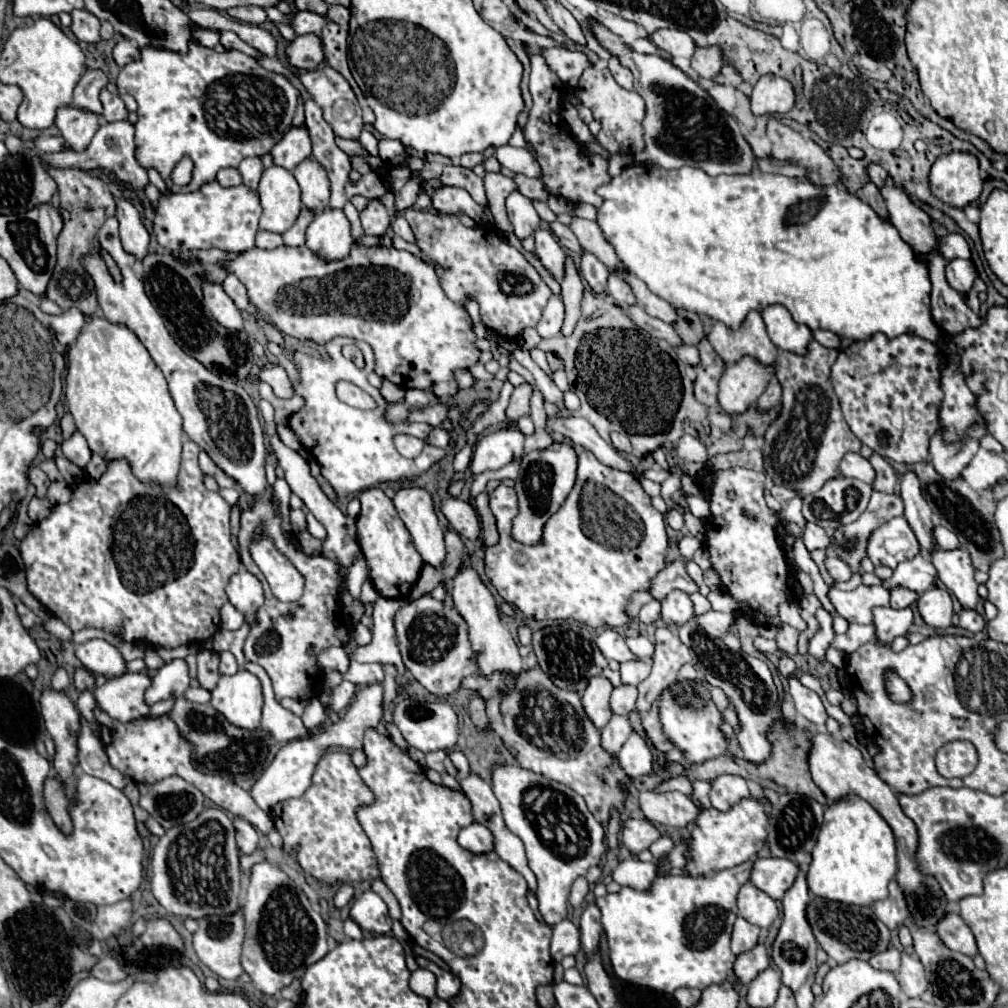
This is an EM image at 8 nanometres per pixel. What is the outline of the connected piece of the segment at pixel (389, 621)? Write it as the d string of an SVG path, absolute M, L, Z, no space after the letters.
M378 598L374 604L374 626L372 626L372 642L368 646L358 646L354 650L354 658L358 662L380 662L380 664L396 664L404 668L396 628L394 628L394 614L404 606L404 600L394 598Z

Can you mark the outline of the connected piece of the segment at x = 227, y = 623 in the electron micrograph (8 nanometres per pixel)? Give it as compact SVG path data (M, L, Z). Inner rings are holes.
M224 604L220 610L222 616L222 628L224 630L238 630L242 626L242 614L238 614L238 610L234 610L232 604Z

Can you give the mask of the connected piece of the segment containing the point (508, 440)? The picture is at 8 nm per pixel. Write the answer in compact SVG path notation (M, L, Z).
M500 430L496 434L484 436L474 448L470 470L474 476L486 470L500 470L512 460L522 458L524 434L518 430Z

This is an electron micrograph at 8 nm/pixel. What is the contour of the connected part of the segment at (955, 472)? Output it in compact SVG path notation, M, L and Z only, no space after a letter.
M974 430L974 438L970 438L970 442L958 442L958 446L946 446L946 442L934 434L930 438L930 464L946 480L960 478L962 470L978 452L978 444L984 434L986 430Z

